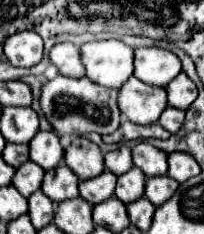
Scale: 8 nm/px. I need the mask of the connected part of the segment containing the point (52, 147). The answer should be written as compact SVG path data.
M52 131L36 133L28 143L28 147L30 147L30 161L40 165L44 171L60 165L60 157L64 155L60 139Z

